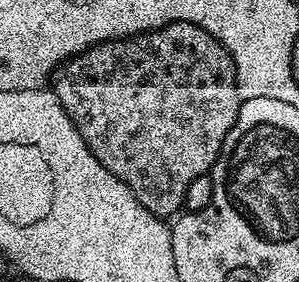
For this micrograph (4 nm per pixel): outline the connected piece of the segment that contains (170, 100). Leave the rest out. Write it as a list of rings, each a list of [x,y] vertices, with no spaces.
[[[169,22],[165,26],[160,26],[158,30],[147,30],[144,34],[133,34],[130,38],[118,38],[112,42],[99,43],[80,54],[74,54],[56,69],[51,78],[52,84],[51,93],[57,97],[59,104],[67,112],[67,116],[71,116],[79,136],[83,136],[87,148],[91,148],[95,160],[99,160],[99,164],[103,164],[107,172],[119,176],[119,180],[123,180],[123,184],[131,188],[142,210],[151,212],[155,218],[162,220],[172,219],[184,207],[187,187],[191,184],[191,180],[195,180],[195,176],[203,176],[212,171],[215,160],[223,148],[223,140],[227,132],[231,132],[243,101],[237,91],[235,64],[227,48],[223,48],[223,44],[215,40],[215,36],[211,36],[206,30],[190,22]]]

